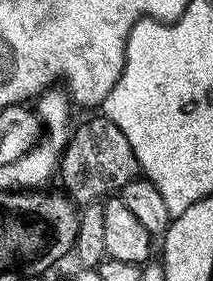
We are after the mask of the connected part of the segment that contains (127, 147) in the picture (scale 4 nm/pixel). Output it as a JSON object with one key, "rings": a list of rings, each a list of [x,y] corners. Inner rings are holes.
{"rings":[[[104,115],[90,117],[83,125],[73,126],[62,159],[58,163],[57,176],[62,177],[61,188],[75,206],[90,205],[93,201],[113,198],[125,185],[133,183],[140,177],[136,168],[136,151],[132,151],[132,143],[124,136],[124,131],[116,127]]]}

